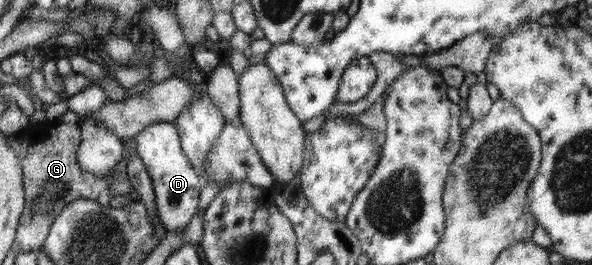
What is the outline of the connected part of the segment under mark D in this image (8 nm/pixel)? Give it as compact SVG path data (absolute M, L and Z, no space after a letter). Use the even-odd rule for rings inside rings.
M175 122L152 123L135 137L137 155L150 175L155 196L155 213L166 230L186 228L194 213L199 210L199 196L207 179L202 178L183 151L179 130Z

